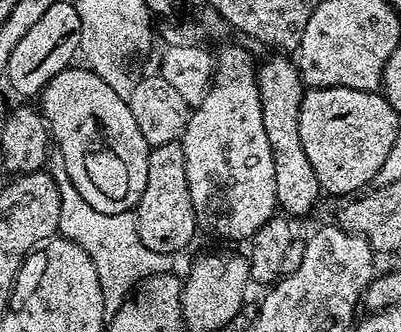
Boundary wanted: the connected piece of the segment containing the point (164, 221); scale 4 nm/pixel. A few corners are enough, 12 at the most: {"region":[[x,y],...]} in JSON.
{"region":[[181,142],[151,147],[140,239],[177,256],[199,230]]}

